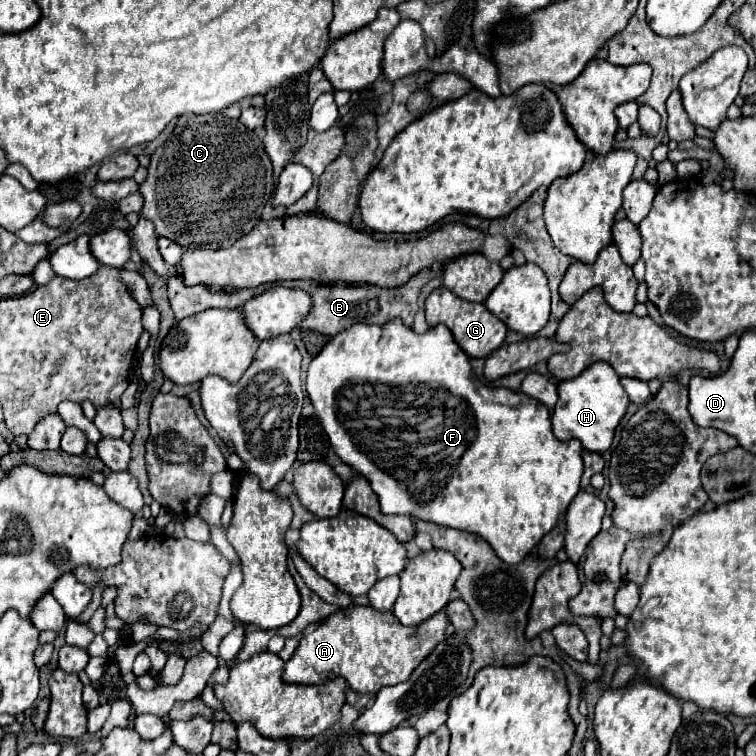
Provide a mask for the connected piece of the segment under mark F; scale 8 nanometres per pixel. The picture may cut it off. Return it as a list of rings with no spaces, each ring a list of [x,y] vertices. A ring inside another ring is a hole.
[[[395,318],[383,326],[355,324],[355,328],[349,328],[347,332],[339,332],[311,360],[307,370],[307,394],[315,406],[317,418],[321,420],[335,454],[345,464],[349,464],[355,472],[363,474],[371,482],[371,486],[373,486],[373,474],[409,474],[409,482],[403,484],[403,488],[393,490],[387,502],[395,504],[407,492],[409,512],[403,512],[403,514],[409,514],[439,526],[449,526],[455,530],[477,534],[483,540],[487,540],[489,546],[495,550],[495,554],[507,564],[519,564],[533,550],[533,546],[539,544],[539,540],[557,524],[559,514],[567,510],[575,492],[579,492],[579,482],[583,474],[583,460],[581,460],[583,446],[579,444],[579,440],[567,440],[567,442],[557,440],[551,432],[549,410],[537,400],[533,400],[531,396],[525,396],[523,392],[515,392],[509,388],[489,388],[481,380],[477,380],[469,366],[467,354],[459,348],[459,344],[453,340],[451,330],[443,324],[429,328],[425,334],[417,334],[409,326],[405,326],[399,318]]]

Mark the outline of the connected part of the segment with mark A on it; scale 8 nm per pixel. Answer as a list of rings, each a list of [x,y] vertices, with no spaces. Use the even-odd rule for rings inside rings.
[[[371,606],[337,610],[301,638],[295,654],[285,662],[283,680],[289,684],[325,684],[341,676],[355,692],[375,694],[383,686],[405,682],[423,658],[445,640],[449,624],[449,616],[443,610],[415,628],[399,624],[393,612],[375,612]],[[377,670],[385,670],[385,674],[379,675]]]

